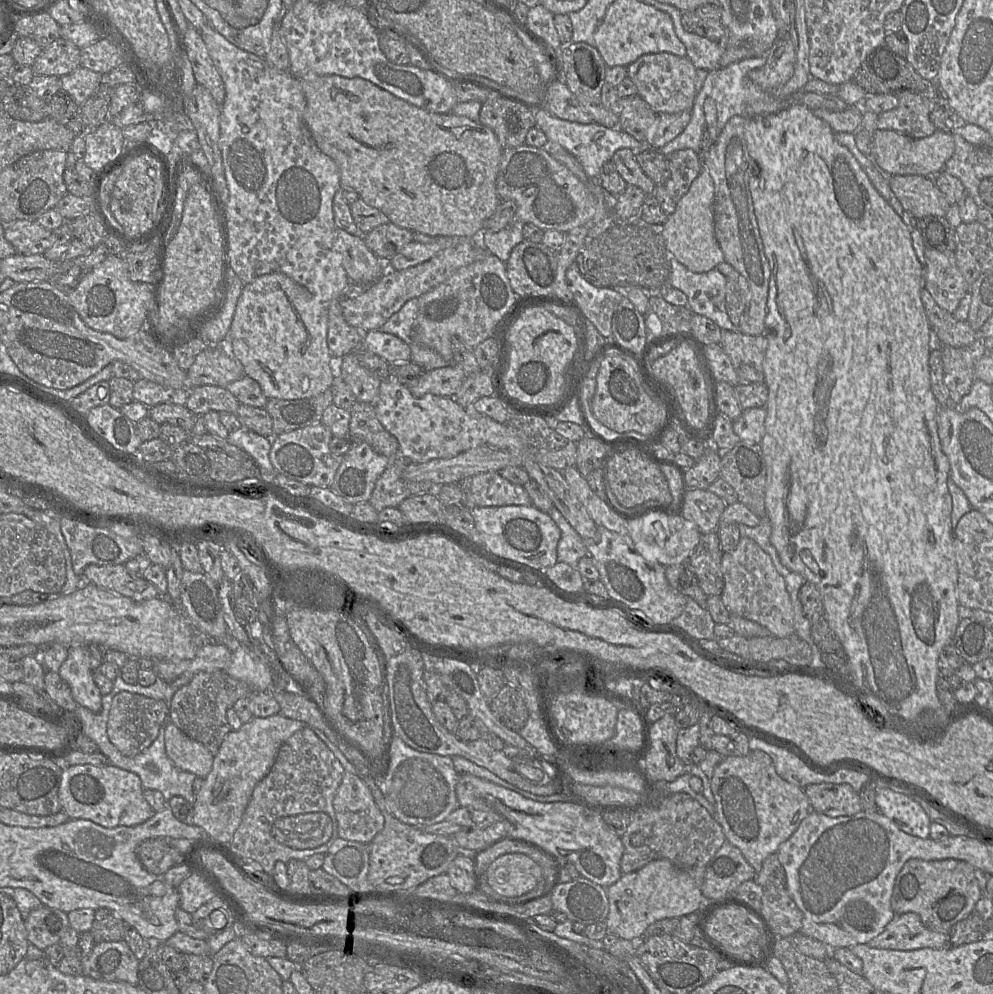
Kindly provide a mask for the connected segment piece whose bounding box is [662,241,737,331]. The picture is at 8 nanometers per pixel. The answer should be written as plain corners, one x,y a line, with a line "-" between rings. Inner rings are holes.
664,241
662,244
671,266
670,285
681,290
687,296
691,311
711,319
722,330
736,330
737,327
731,322
726,312
726,277
717,268
703,273
690,271
666,249

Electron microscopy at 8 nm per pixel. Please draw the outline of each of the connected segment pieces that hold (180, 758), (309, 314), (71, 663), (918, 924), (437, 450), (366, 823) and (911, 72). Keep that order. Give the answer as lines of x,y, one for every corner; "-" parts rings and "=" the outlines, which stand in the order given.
172,721
165,728
166,753
174,765
205,778
211,771
214,756
202,743
192,739
=
274,272
244,285
226,345
230,354
242,365
244,375
255,380
268,399
295,400
312,397
330,389
333,379
340,376
337,362
328,348
327,334
327,305
285,274
=
71,646
58,674
68,684
73,699
94,713
102,709
102,694
93,679
87,646
=
916,913
897,915
869,946
889,950
941,949
949,947
949,932
935,932
925,927
=
388,376
381,380
379,394
373,405
379,422
398,440
399,456
404,460
423,463
433,459
452,458
483,444
483,426
471,415
471,407
462,407
454,398
433,394
415,397
407,386
=
345,771
333,799
339,838
369,844
383,829
384,817
358,776
=
885,43
868,54
853,76
852,81
863,88
866,95
897,94
903,90
910,90
934,100
940,94
935,82
923,78
905,58
893,52

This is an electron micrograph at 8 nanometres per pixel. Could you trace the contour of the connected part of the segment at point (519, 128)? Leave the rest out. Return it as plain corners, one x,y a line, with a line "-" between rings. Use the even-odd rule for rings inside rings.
500,95
482,103
479,122
495,133
502,149
515,148
525,144
527,132
535,127
531,109

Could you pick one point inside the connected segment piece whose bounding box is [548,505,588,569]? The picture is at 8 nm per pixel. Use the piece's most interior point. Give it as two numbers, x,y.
571,548

